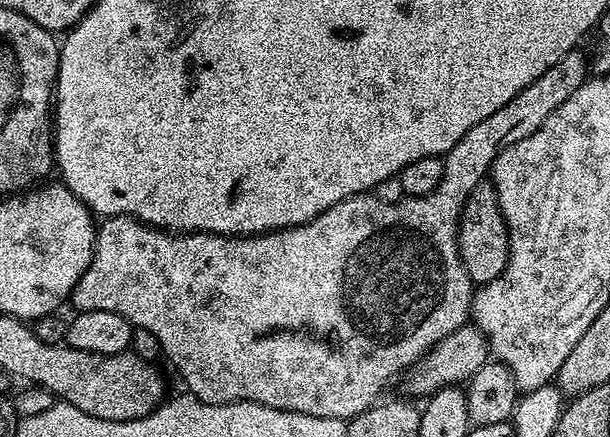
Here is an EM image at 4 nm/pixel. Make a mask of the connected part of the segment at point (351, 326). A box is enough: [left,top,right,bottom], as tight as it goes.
[70,49,589,421]

